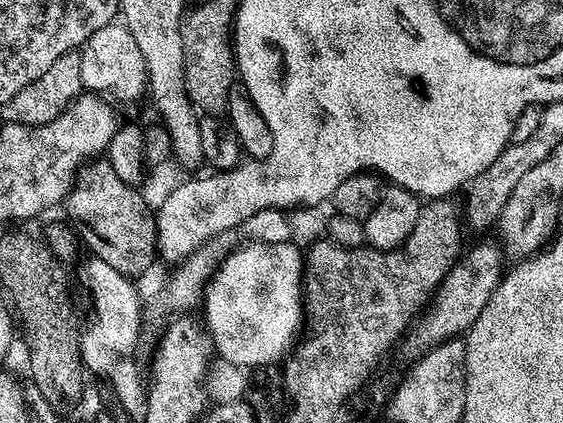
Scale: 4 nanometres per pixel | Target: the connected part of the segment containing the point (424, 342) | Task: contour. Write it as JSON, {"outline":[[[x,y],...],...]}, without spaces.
{"outline":[[[496,243],[494,244],[481,244],[470,254],[469,262],[473,268],[471,267],[466,282],[456,278],[452,273],[446,276],[444,283],[439,288],[441,297],[438,298],[437,305],[430,310],[429,317],[421,324],[421,337],[417,340],[421,350],[428,349],[430,345],[444,344],[446,340],[452,340],[460,334],[468,333],[475,318],[479,318],[491,294],[495,294],[495,290],[501,285],[502,275],[507,268],[506,257],[502,249]]]}

